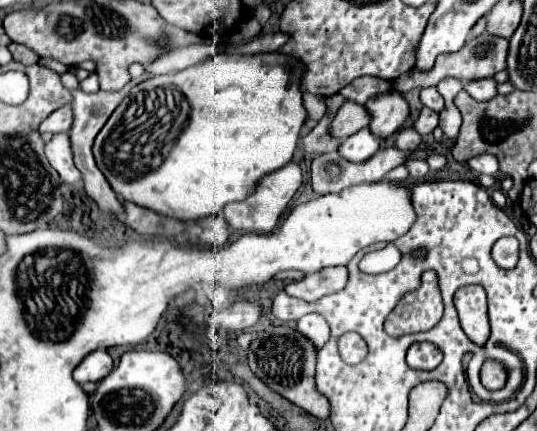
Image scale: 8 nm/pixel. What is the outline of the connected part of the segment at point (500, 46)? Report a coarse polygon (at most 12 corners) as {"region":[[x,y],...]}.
{"region":[[474,37],[438,55],[430,71],[398,77],[394,89],[434,87],[444,77],[486,79],[506,69],[508,39]]}

